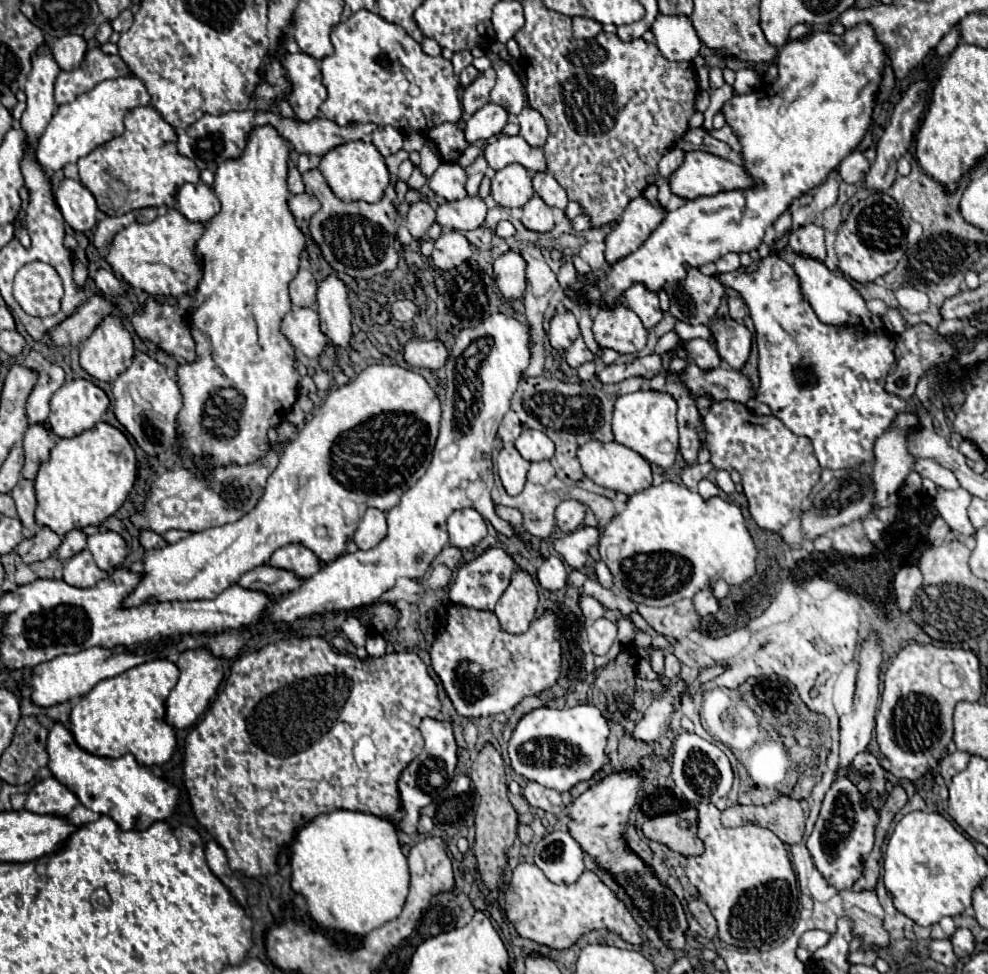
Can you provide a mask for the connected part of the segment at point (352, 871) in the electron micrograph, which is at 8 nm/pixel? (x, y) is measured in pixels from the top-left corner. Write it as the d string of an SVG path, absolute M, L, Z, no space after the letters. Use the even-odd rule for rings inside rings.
M337 809L325 815L323 821L303 823L297 829L289 847L291 889L307 899L309 917L319 929L367 935L377 929L381 922L391 921L402 912L409 892L409 867L397 841L397 831L393 823L369 813Z

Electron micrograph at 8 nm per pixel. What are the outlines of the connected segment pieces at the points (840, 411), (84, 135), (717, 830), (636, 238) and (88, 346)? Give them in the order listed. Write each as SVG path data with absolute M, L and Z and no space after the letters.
M777 255L761 259L753 275L745 275L741 267L735 273L721 273L719 281L743 295L755 323L761 377L755 397L767 403L787 429L811 439L815 457L823 469L857 469L863 461L871 461L875 439L893 423L897 413L911 411L909 401L889 395L883 389L885 377L895 361L895 339L885 331L863 333L851 325L827 325L819 321L809 299L801 293L793 267Z
M117 77L101 81L89 93L79 95L75 101L59 105L51 123L37 145L37 161L51 171L63 169L67 163L77 163L81 157L89 155L95 147L119 137L123 133L125 113L139 105L149 105L151 97L145 89L145 83L139 77Z
M699 805L697 836L705 843L705 851L697 857L687 857L685 873L689 881L697 887L703 901L709 905L713 917L717 919L717 937L725 941L727 945L735 947L763 947L771 945L777 939L785 937L785 933L791 929L795 915L797 915L797 897L799 887L795 873L791 869L791 861L785 849L785 843L771 833L769 829L763 829L759 825L747 823L743 827L725 829L719 821L719 809L715 805Z
M643 195L633 199L621 215L621 221L605 239L607 263L615 263L617 259L641 247L643 241L653 233L653 229L663 221L663 217L665 209L659 203L651 203Z
M113 315L105 317L97 329L81 343L79 363L97 381L113 383L133 361L133 339Z

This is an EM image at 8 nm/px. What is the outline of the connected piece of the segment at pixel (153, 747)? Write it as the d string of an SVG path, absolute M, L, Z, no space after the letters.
M167 659L141 663L117 677L103 679L81 697L69 715L69 729L81 749L99 757L131 753L139 765L163 765L175 751L175 731L163 721L165 699L175 687L179 669Z

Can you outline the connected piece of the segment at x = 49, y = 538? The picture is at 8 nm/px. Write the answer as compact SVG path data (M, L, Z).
M41 527L35 537L23 539L19 543L17 553L21 555L23 563L35 563L35 561L45 561L51 555L55 555L59 545L61 545L61 537L53 533L49 527Z

